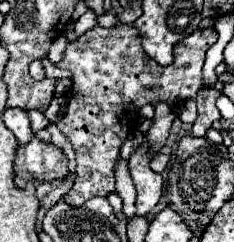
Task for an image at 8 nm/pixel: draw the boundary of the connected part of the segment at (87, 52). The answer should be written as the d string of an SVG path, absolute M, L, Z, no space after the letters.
M94 26L82 36L78 36L74 42L68 42L62 60L56 64L58 68L66 68L72 72L72 88L66 96L66 114L58 120L60 132L70 140L74 152L76 152L76 180L72 190L64 196L64 200L70 206L82 206L92 196L108 196L114 192L114 166L120 160L120 146L124 140L132 134L132 130L138 124L138 110L144 104L158 106L160 102L166 102L172 108L178 108L186 100L194 100L196 92L202 88L202 66L206 50L218 40L216 28L206 28L192 32L184 40L180 40L174 46L174 62L168 66L160 66L154 60L142 52L140 36L134 26L112 26L102 28Z

